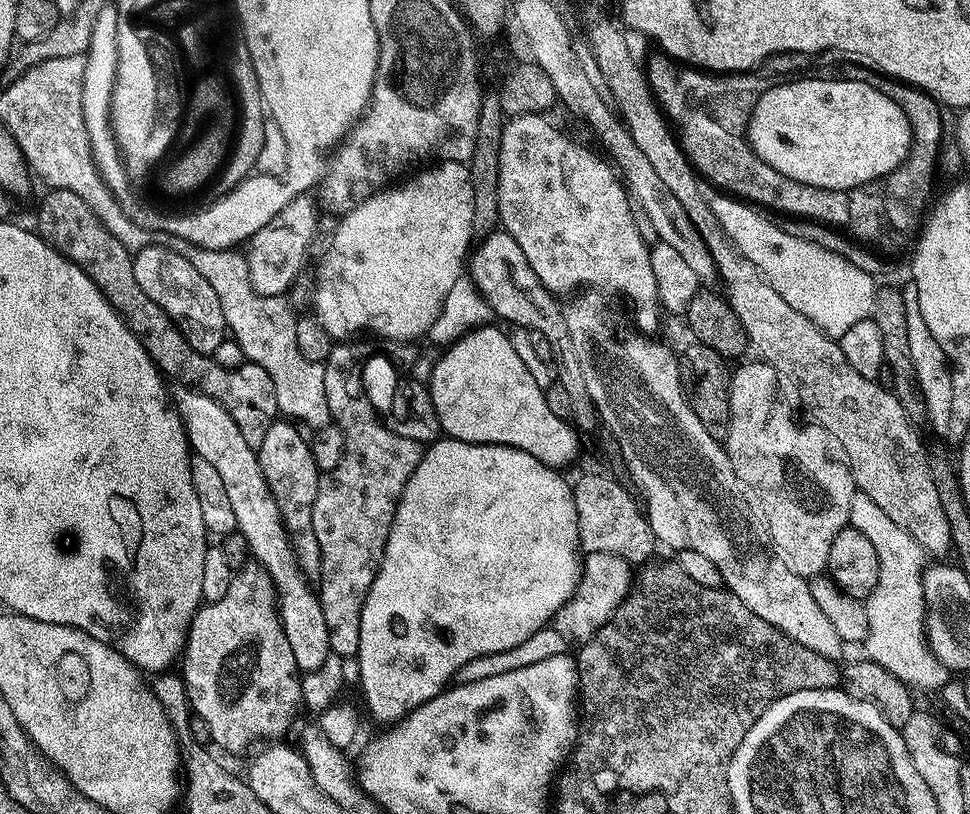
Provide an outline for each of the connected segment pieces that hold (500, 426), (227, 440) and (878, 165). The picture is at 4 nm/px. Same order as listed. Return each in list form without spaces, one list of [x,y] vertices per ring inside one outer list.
[[[481,326],[473,328],[472,331],[465,333],[464,336],[453,341],[452,344],[447,345],[447,347],[439,353],[438,359],[433,366],[432,375],[427,380],[427,385],[428,395],[431,396],[432,405],[438,414],[440,431],[445,437],[461,440],[462,442],[470,442],[471,444],[505,444],[511,448],[522,450],[534,458],[538,458],[538,462],[542,462],[546,466],[557,470],[563,469],[563,464],[570,463],[576,456],[577,433],[569,421],[558,418],[558,414],[553,414],[552,411],[550,411],[550,406],[546,406],[546,398],[544,397],[545,389],[540,388],[538,382],[534,382],[530,370],[526,370],[526,366],[522,363],[522,358],[518,358],[518,354],[514,354],[511,335],[509,335],[507,331],[499,332],[498,329],[492,327],[493,326]]]
[[[176,386],[170,395],[176,413],[182,418],[188,435],[189,449],[195,455],[206,458],[214,471],[220,475],[226,486],[236,519],[236,531],[242,533],[248,543],[248,550],[253,561],[264,567],[266,575],[272,579],[272,588],[276,591],[274,607],[280,614],[280,625],[294,650],[294,662],[303,673],[310,672],[330,655],[330,634],[326,634],[326,618],[322,615],[320,598],[315,587],[310,585],[309,577],[300,568],[300,559],[296,556],[294,541],[280,513],[278,502],[266,484],[262,466],[256,457],[257,449],[242,438],[238,426],[230,414],[214,398],[196,388]]]
[[[839,78],[773,83],[755,106],[749,124],[749,140],[758,156],[774,166],[778,174],[786,174],[786,178],[794,178],[794,182],[806,182],[806,186],[822,186],[823,189],[874,182],[899,168],[912,150],[908,124],[904,124],[904,116],[892,100],[880,96],[880,92],[872,92],[872,88],[864,88],[864,84],[845,84]]]

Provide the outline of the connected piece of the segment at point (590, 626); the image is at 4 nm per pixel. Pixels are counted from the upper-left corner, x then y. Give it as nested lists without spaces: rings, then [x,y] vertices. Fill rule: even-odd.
[[[590,552],[583,557],[580,580],[574,594],[552,615],[551,627],[569,645],[579,646],[586,643],[612,616],[617,606],[624,600],[632,586],[633,569],[628,561],[614,554]]]

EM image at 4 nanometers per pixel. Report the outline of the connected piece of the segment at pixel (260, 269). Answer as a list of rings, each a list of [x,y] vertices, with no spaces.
[[[315,195],[295,196],[247,241],[246,255],[251,282],[263,296],[284,296],[287,288],[295,282],[296,275],[300,276],[305,271],[304,259],[316,236],[316,204],[318,208]]]

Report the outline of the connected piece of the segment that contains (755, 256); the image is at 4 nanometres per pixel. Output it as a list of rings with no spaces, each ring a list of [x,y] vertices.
[[[728,194],[716,195],[720,196],[713,195],[710,203],[722,230],[736,245],[736,249],[767,276],[774,290],[778,290],[778,294],[782,294],[782,298],[786,298],[786,302],[798,310],[798,314],[806,314],[810,322],[833,338],[846,334],[854,322],[871,317],[878,291],[874,277],[856,269],[846,258],[827,252],[822,246],[812,242],[803,244],[801,238],[777,231],[777,224],[768,226],[765,213],[751,203],[741,202]]]

